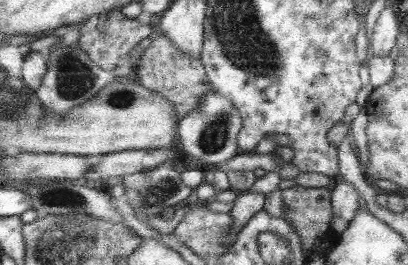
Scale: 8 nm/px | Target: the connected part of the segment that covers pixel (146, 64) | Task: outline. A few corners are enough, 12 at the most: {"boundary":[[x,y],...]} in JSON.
{"boundary":[[163,34],[142,52],[134,76],[168,98],[179,118],[209,88],[199,58]]}

